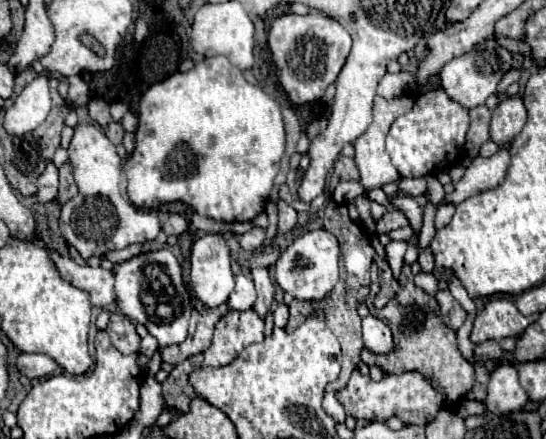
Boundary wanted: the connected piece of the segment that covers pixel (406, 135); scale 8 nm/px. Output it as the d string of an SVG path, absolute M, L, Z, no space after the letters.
M432 89L422 93L418 103L392 123L386 137L386 151L402 177L424 177L434 171L450 169L462 157L468 125L468 111L456 101L450 101L442 89Z

